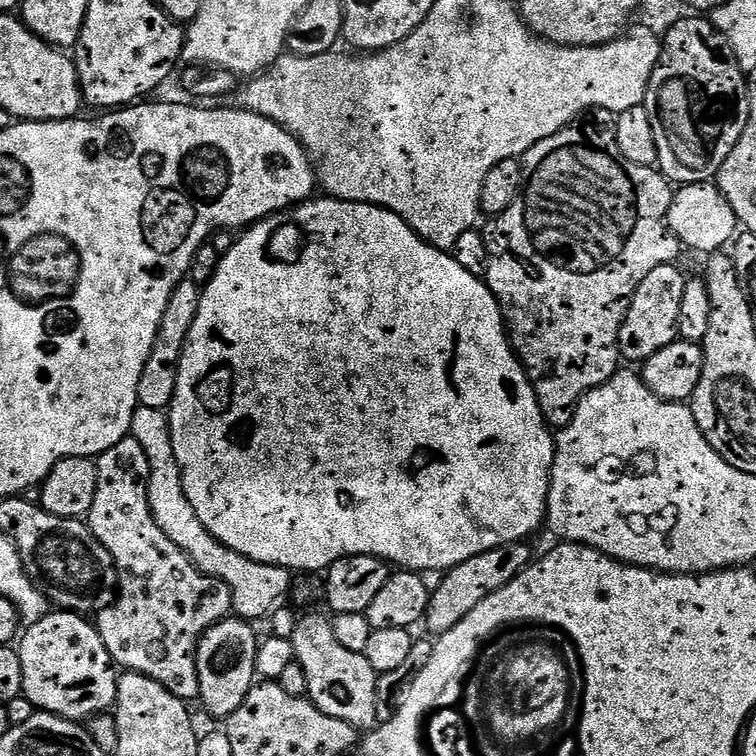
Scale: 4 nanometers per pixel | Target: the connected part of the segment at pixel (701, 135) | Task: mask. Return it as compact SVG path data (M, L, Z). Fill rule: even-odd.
M700 14L685 15L662 36L660 57L648 83L642 106L650 114L650 126L654 126L654 142L658 142L656 164L659 171L676 186L715 181L722 162L730 158L730 150L738 146L738 138L742 138L742 130L746 130L750 98L745 69L740 67L723 31L711 19Z

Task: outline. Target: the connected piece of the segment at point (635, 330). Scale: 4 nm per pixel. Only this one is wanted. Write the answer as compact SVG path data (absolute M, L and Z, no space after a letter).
M675 263L658 266L642 278L642 286L628 301L628 313L620 331L620 354L625 361L649 360L658 350L670 346L678 339L678 310L682 310L682 294L686 294L688 280L676 269Z

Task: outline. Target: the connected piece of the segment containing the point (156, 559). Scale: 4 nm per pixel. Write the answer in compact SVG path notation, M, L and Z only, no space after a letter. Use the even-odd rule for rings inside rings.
M131 434L125 436L122 442L110 446L110 450L106 450L102 455L95 457L95 461L96 469L98 470L98 494L94 494L94 506L90 506L86 523L88 529L94 534L94 538L98 538L98 542L102 542L102 546L106 546L106 550L110 550L112 563L115 564L118 573L118 595L116 599L112 601L110 608L103 608L102 611L95 613L94 616L94 623L98 634L102 638L106 650L110 650L113 664L119 666L121 669L142 674L146 678L154 678L154 682L162 682L162 686L166 686L166 690L175 692L176 697L180 700L185 702L199 701L200 687L198 686L196 647L200 645L200 639L204 637L206 630L210 630L210 626L214 626L220 620L229 619L232 612L230 586L226 586L226 582L218 582L218 578L201 576L200 571L194 566L194 562L190 562L188 555L182 550L178 550L178 546L174 546L174 542L170 542L170 538L166 538L166 534L162 534L162 530L158 530L158 522L154 522L154 514L148 505L150 458L146 458L146 450L142 450L142 445Z

